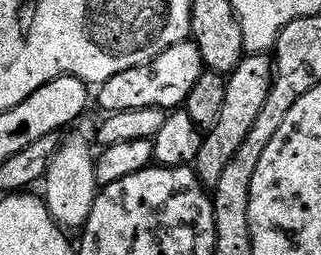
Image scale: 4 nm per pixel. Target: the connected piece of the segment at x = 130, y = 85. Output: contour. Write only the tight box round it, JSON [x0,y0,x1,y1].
[96,40,202,112]

